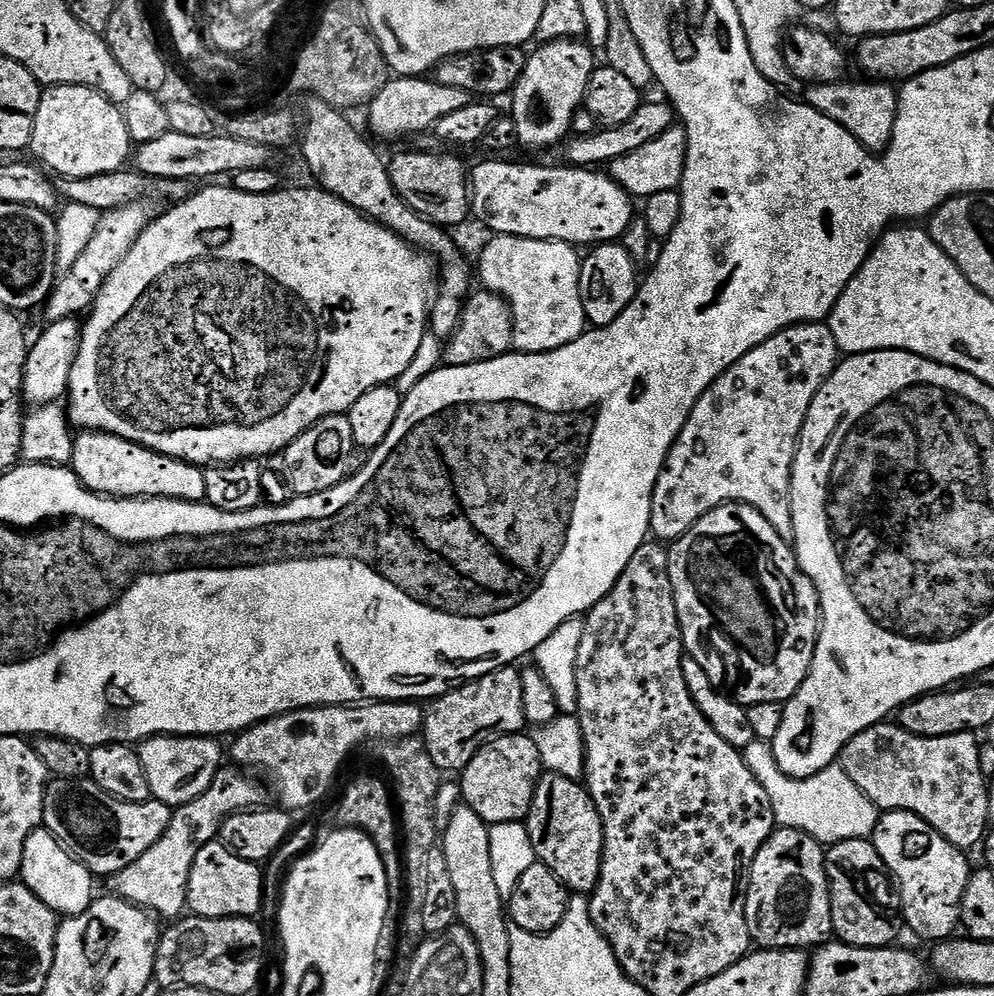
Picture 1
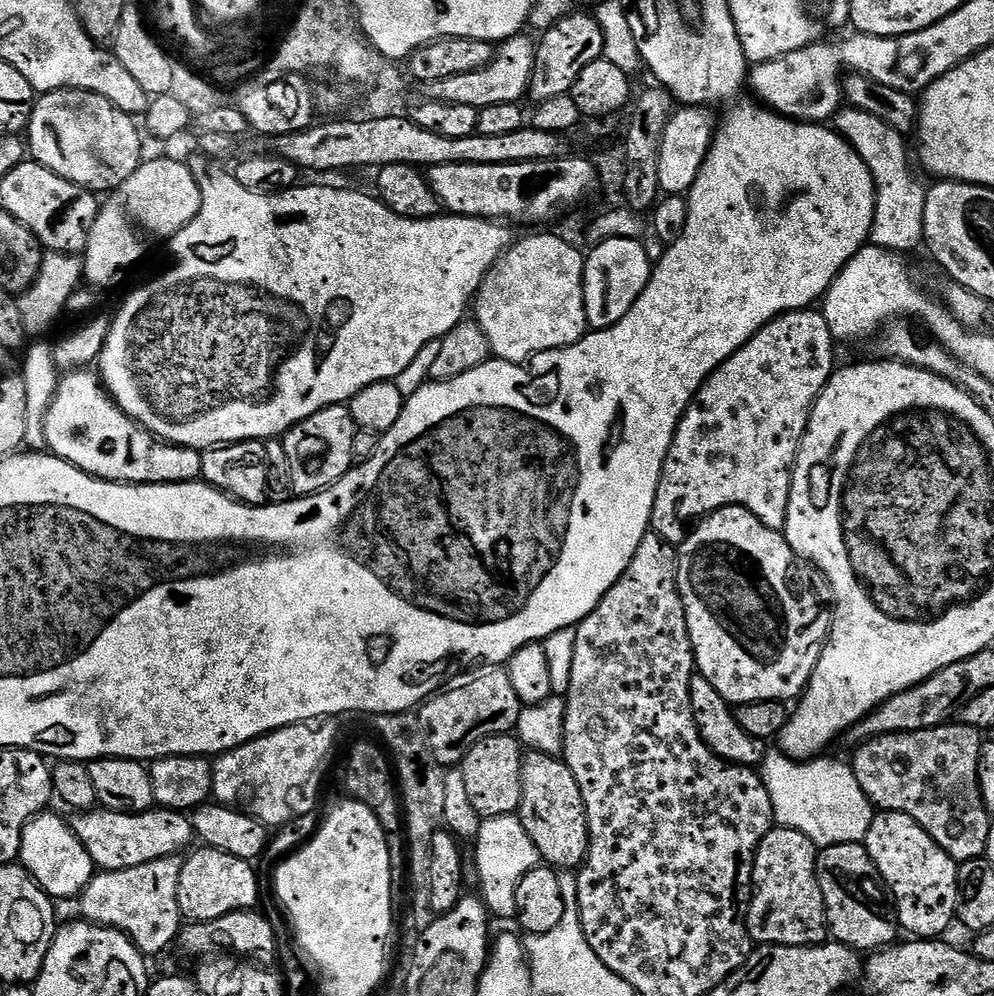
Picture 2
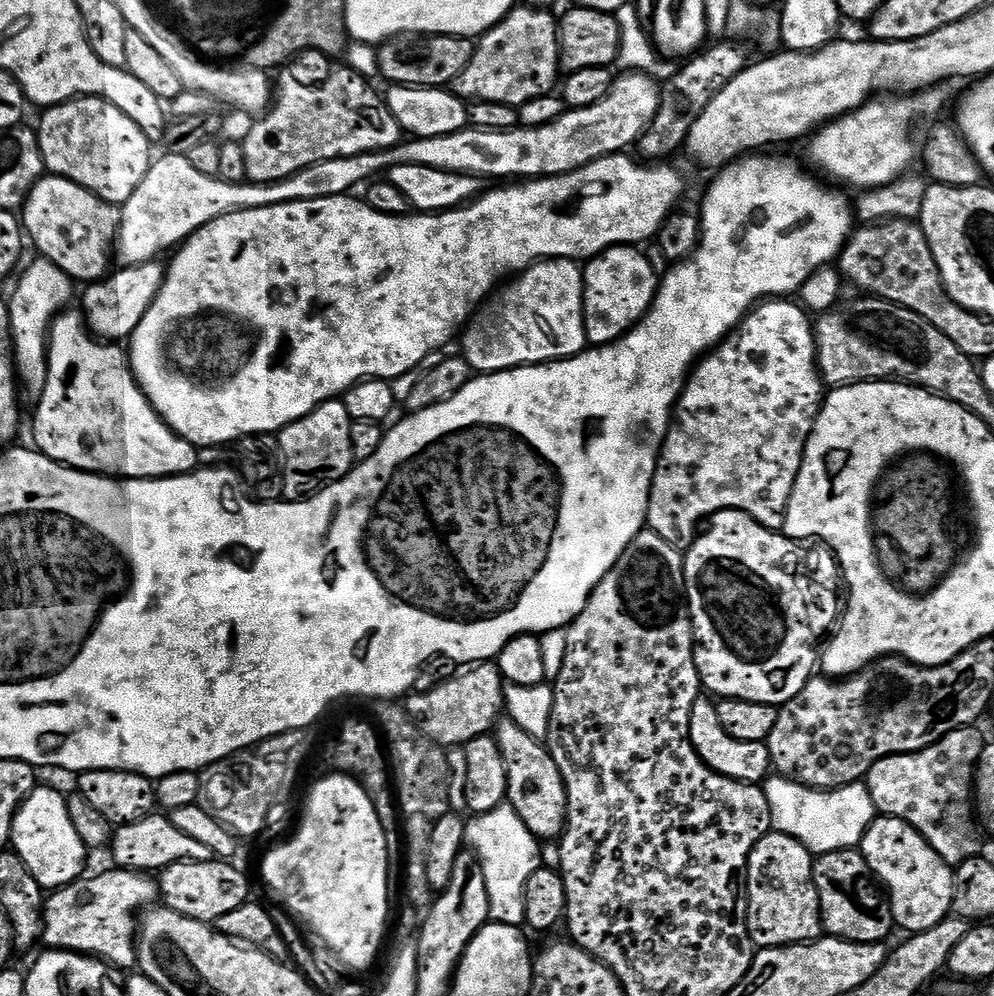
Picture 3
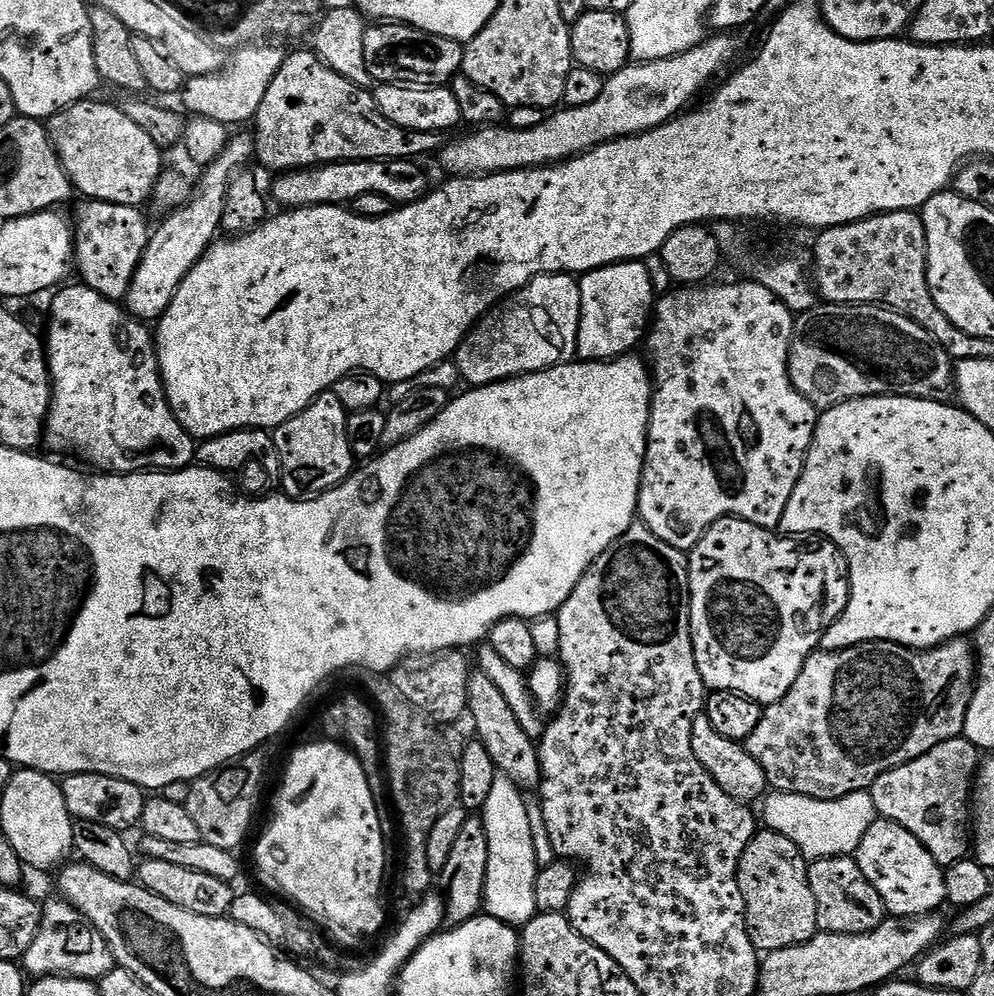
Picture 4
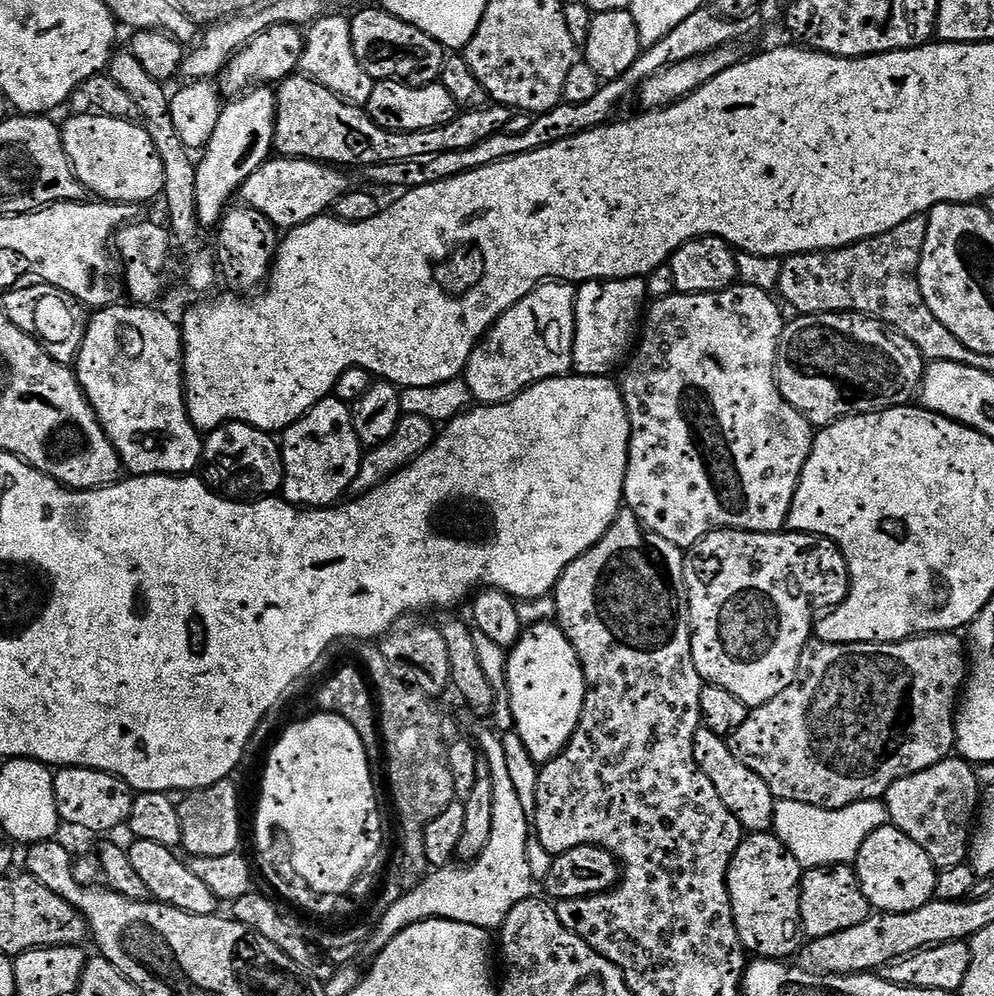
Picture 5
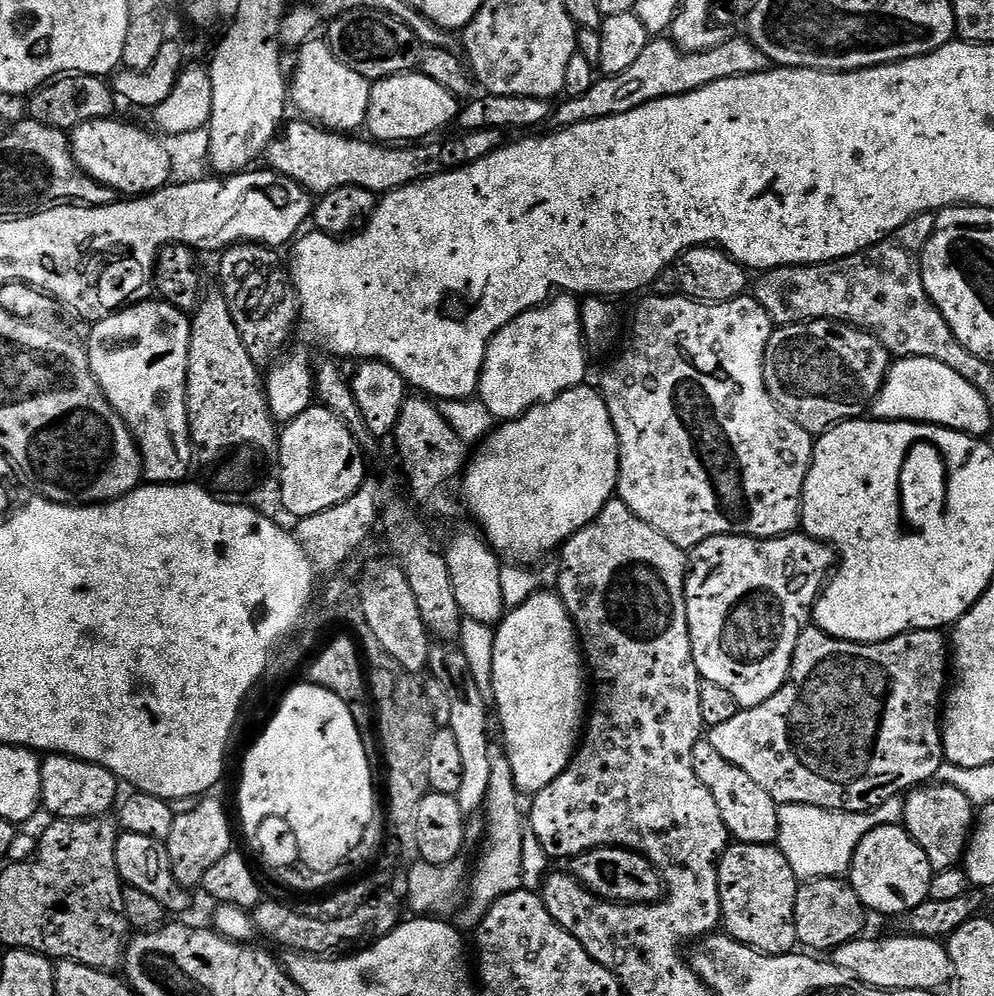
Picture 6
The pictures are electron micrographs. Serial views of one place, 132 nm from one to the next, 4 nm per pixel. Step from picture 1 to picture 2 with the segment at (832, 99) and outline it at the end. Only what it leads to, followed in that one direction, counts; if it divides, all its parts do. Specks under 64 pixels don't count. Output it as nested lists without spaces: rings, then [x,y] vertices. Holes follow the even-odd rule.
[[[846,106],[832,119],[833,127],[856,153],[866,162],[875,178],[875,216],[872,223],[871,243],[877,248],[908,254],[923,245],[925,224],[925,198],[927,187],[910,172],[905,135],[888,126],[880,118],[865,111]]]

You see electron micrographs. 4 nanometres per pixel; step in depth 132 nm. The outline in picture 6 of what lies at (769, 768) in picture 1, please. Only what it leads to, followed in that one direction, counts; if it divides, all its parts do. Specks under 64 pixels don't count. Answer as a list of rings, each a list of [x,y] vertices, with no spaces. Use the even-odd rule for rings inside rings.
[[[900,796],[882,802],[882,806],[872,812],[831,812],[814,806],[785,804],[780,808],[778,847],[801,881],[817,880],[823,876],[840,878],[851,869],[854,854],[871,828],[899,825],[903,818],[904,800]]]

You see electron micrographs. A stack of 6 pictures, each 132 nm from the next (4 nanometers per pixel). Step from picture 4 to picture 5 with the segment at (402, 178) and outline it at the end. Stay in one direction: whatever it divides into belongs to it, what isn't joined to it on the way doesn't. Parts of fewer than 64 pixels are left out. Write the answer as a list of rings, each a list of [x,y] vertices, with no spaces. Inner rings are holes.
[[[270,158],[246,178],[242,189],[243,203],[261,211],[277,229],[297,228],[315,216],[325,215],[341,194],[349,191],[350,184],[340,172],[343,171],[339,167],[318,160]]]

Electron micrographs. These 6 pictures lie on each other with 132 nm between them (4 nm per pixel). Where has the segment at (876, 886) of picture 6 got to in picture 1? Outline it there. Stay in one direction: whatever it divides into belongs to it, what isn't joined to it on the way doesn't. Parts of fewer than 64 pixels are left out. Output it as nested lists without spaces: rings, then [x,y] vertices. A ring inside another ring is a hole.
[[[885,812],[877,819],[876,831],[872,833],[872,844],[878,850],[882,862],[898,885],[902,915],[907,931],[921,936],[931,942],[943,942],[953,935],[955,928],[961,927],[960,903],[962,894],[966,890],[966,882],[970,875],[968,860],[963,851],[955,848],[951,842],[938,830],[934,830],[922,818],[909,812]]]

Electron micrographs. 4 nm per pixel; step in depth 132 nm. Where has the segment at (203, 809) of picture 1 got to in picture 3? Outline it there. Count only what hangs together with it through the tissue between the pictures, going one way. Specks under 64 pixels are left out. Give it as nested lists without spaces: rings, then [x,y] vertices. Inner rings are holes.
[[[131,870],[111,871],[92,877],[89,875],[64,888],[55,889],[44,902],[42,940],[52,950],[82,952],[117,970],[135,969],[138,914],[157,903],[158,884],[148,874]]]

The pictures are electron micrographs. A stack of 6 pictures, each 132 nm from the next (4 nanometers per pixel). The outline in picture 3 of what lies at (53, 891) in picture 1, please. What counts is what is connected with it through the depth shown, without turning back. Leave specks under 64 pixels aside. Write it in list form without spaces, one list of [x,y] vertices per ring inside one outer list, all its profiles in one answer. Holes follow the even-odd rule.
[[[43,786],[33,788],[32,793],[16,811],[10,844],[22,858],[26,870],[34,874],[40,887],[45,890],[64,888],[85,875],[84,863],[90,852],[85,848],[82,838],[78,838],[74,822],[70,822],[65,793]]]

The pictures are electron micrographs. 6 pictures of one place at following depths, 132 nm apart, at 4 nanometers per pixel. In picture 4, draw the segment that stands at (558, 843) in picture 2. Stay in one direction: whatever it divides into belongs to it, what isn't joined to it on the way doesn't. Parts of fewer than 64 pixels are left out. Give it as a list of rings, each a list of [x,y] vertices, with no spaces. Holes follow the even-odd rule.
[[[479,670],[473,671],[468,679],[467,715],[472,716],[472,724],[476,727],[475,739],[480,740],[486,750],[490,750],[490,758],[494,758],[497,769],[510,777],[521,790],[539,789],[542,777],[537,741],[532,740],[526,730],[522,730],[522,725],[518,718],[514,718],[506,697],[500,693],[498,686],[494,686],[494,682]]]

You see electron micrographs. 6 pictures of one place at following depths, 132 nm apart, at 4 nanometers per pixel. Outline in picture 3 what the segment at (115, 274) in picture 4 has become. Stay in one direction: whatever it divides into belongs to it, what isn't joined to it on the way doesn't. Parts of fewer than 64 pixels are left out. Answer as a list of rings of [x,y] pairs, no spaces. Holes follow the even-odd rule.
[[[45,174],[24,200],[22,227],[31,247],[33,244],[43,259],[54,262],[54,266],[74,282],[95,282],[109,275],[108,259],[114,256],[120,211],[117,205],[108,204],[90,190],[78,186],[78,182]]]

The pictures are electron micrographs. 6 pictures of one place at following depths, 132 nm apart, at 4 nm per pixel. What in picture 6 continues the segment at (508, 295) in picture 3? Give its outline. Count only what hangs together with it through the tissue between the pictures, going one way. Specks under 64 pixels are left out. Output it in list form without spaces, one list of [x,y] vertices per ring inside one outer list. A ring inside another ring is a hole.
[[[572,294],[557,295],[538,308],[518,314],[518,318],[514,318],[494,334],[486,350],[478,398],[484,403],[486,410],[490,410],[493,421],[516,420],[539,404],[553,400],[555,396],[561,396],[571,388],[581,387],[585,383],[584,375],[588,372],[588,360],[584,357],[584,352],[586,353],[586,345],[584,332],[580,328],[580,304],[577,297]]]

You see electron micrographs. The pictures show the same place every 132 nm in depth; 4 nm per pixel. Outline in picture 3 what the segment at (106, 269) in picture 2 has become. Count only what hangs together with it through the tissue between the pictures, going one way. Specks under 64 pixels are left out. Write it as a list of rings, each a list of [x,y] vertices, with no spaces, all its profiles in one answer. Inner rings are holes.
[[[624,72],[613,79],[606,98],[594,102],[594,106],[565,110],[546,126],[518,127],[505,132],[469,126],[460,132],[442,134],[438,138],[408,138],[395,148],[381,152],[364,152],[362,155],[311,164],[290,179],[274,184],[228,183],[195,170],[186,156],[163,153],[153,161],[137,190],[121,205],[120,230],[114,254],[123,267],[144,264],[182,244],[202,225],[208,225],[226,214],[284,204],[287,201],[347,195],[360,182],[367,183],[375,179],[377,174],[387,173],[396,164],[434,166],[434,170],[479,176],[485,181],[496,180],[492,182],[561,176],[603,156],[614,156],[631,149],[646,126],[650,126],[654,114],[658,114],[660,89],[661,85],[651,76],[642,72]]]

